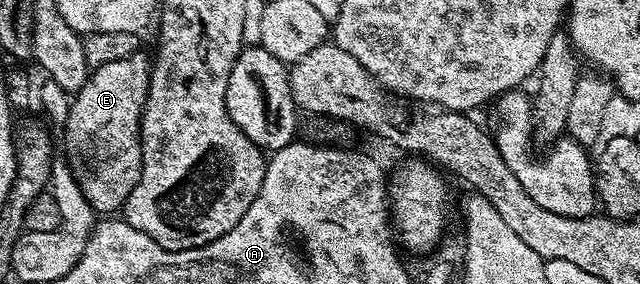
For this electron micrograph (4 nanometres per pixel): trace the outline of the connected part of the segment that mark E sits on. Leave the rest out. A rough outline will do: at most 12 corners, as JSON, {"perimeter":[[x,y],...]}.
{"perimeter":[[152,59],[91,70],[65,157],[96,215],[141,176]]}

